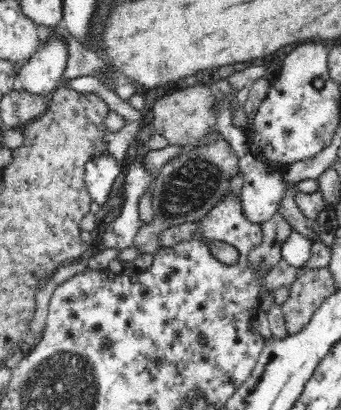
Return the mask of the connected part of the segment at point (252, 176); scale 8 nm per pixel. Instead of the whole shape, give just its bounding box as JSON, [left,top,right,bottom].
[239,152,291,223]

